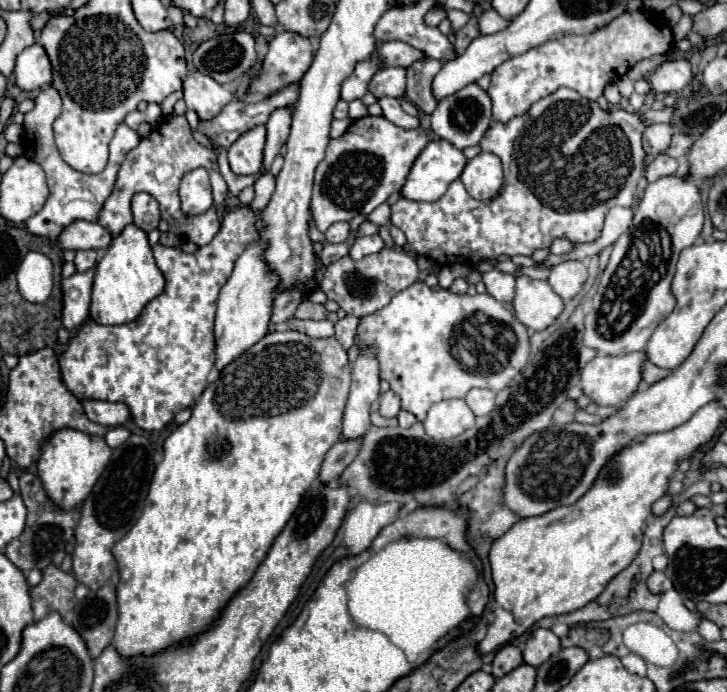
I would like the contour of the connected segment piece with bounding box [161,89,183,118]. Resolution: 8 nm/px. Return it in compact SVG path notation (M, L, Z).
M182 89L179 91L176 91L169 95L162 103L161 103L161 108L162 108L162 115L166 118L172 117L174 113L174 105L175 103L180 100L183 96L183 91Z

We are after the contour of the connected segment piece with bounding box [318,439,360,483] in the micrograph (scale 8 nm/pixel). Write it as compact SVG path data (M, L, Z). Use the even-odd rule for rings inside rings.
M338 441L324 457L322 469L320 469L320 483L330 483L342 475L342 471L352 463L356 457L356 451L360 449L360 441Z

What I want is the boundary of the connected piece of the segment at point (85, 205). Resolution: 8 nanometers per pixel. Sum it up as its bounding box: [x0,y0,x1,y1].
[22,85,140,243]

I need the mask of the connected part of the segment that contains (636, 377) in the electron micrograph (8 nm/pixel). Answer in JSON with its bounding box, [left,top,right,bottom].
[580,353,644,407]

